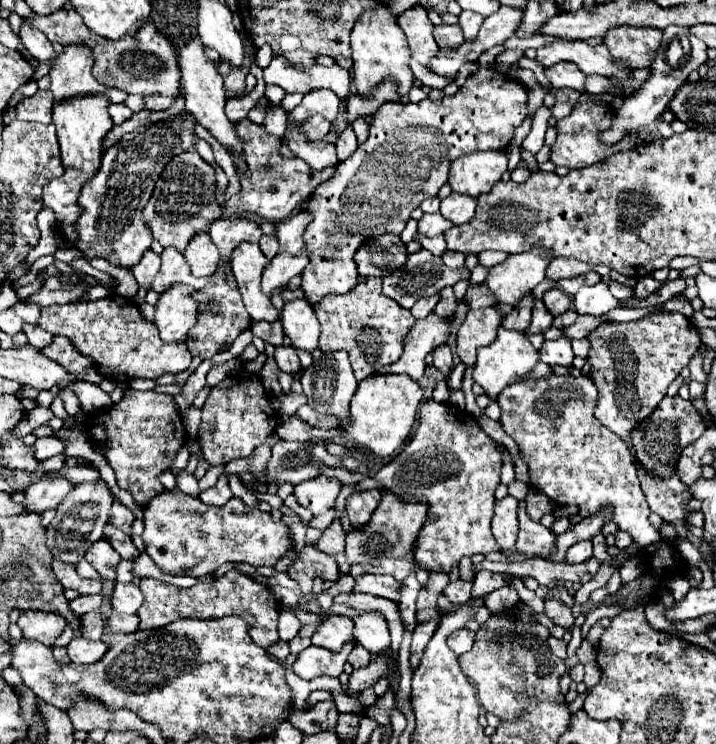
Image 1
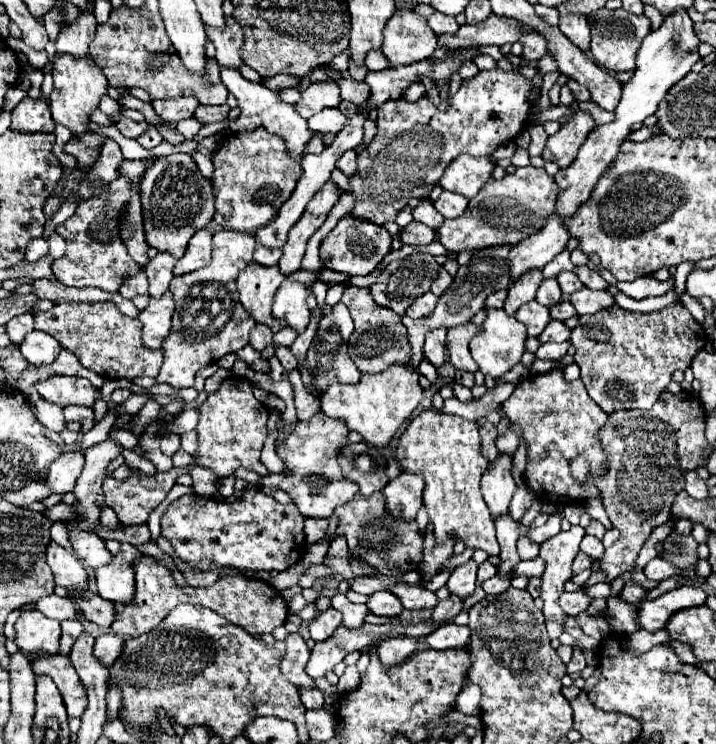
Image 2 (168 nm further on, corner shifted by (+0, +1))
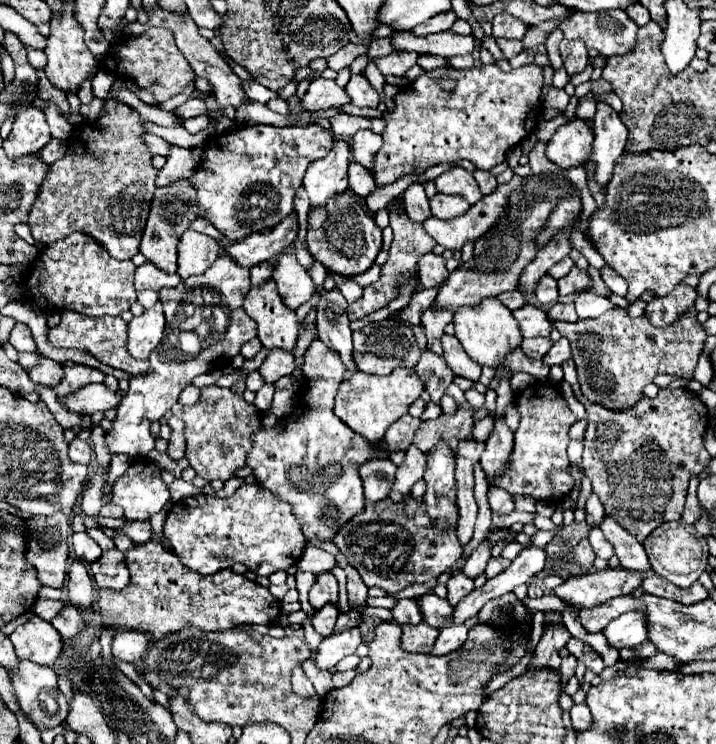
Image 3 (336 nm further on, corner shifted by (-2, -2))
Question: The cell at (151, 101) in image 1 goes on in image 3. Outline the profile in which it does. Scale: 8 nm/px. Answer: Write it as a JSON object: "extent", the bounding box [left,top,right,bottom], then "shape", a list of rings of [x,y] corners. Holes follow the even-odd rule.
{"extent":[175,98,207,120],"shape":[[[189,98],[183,106],[179,106],[175,110],[177,116],[181,116],[181,120],[187,120],[187,118],[195,118],[195,116],[201,116],[201,114],[207,114],[207,106],[203,100],[199,98]]]}

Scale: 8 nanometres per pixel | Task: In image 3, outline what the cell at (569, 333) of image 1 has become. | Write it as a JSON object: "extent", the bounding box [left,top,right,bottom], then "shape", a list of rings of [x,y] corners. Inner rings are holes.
{"extent":[521,338,551,360],"shape":[[[527,338],[527,340],[523,340],[521,348],[529,358],[541,360],[547,354],[547,350],[551,348],[551,340],[549,338]]]}

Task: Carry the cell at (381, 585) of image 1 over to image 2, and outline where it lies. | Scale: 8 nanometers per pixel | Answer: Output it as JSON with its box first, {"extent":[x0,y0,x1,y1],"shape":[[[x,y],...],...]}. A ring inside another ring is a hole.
{"extent":[389,583,439,609],"shape":[[[395,583],[389,587],[389,591],[399,597],[405,609],[431,609],[439,603],[433,591],[425,589],[423,585],[409,585],[409,583]]]}

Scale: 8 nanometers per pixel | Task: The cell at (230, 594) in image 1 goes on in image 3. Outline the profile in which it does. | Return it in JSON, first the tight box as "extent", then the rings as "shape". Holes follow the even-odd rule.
{"extent":[97,540,281,640],"shape":[[[155,540],[127,550],[125,564],[131,574],[127,588],[121,592],[99,590],[97,604],[105,624],[141,630],[159,640],[171,632],[179,632],[185,626],[199,628],[203,632],[219,632],[243,624],[271,626],[277,624],[281,614],[281,602],[261,584],[251,582],[243,574],[235,574],[231,568],[211,576],[199,576],[179,564],[179,558]]]}

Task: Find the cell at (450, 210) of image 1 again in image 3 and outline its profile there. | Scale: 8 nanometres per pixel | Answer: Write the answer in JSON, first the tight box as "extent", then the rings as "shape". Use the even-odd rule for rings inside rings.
{"extent":[431,194,471,218],"shape":[[[435,194],[431,200],[431,212],[439,218],[455,218],[461,216],[471,204],[463,200],[463,196],[449,196],[449,194]]]}

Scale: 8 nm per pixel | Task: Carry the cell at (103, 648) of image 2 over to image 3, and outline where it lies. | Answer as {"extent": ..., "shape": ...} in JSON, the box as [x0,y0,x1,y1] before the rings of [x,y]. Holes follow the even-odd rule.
{"extent":[113,630,149,664],"shape":[[[119,630],[113,640],[113,654],[125,662],[137,664],[143,660],[145,650],[149,646],[149,636],[135,630]]]}

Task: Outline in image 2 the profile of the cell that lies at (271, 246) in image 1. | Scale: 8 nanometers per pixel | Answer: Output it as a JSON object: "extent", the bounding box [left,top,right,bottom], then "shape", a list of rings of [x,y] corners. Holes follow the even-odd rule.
{"extent":[253,245,281,265],"shape":[[[257,245],[255,253],[253,253],[253,261],[261,263],[261,265],[277,265],[279,259],[281,259],[281,249],[265,249],[265,247]]]}

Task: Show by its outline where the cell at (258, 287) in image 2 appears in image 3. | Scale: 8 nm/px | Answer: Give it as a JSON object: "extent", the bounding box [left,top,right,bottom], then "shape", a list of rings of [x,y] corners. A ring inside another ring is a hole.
{"extent":[245,280,299,352],"shape":[[[269,280],[263,288],[251,288],[245,296],[245,312],[259,326],[259,340],[265,348],[281,348],[293,352],[297,344],[299,320],[297,314],[279,300],[275,282]]]}

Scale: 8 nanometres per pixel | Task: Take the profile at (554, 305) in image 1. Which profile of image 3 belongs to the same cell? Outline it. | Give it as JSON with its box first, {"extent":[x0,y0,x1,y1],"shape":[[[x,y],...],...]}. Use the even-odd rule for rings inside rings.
{"extent":[535,274,559,306],"shape":[[[549,274],[543,276],[543,280],[539,280],[539,284],[535,286],[535,294],[537,294],[537,300],[541,304],[545,304],[545,306],[555,304],[557,296],[559,296],[559,292],[557,292],[557,280],[551,278]]]}

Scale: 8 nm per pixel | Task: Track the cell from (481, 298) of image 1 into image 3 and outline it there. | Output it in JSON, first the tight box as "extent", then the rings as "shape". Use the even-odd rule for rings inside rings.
{"extent":[497,290,527,310],"shape":[[[511,290],[511,292],[503,292],[501,296],[497,296],[509,310],[517,310],[517,308],[521,308],[521,306],[525,306],[527,304],[527,300],[525,300],[525,294],[523,292],[519,292],[519,290]]]}

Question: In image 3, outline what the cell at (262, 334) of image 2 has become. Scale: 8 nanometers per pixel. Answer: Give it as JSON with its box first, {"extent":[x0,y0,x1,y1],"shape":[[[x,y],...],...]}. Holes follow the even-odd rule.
{"extent":[241,338,261,360],"shape":[[[253,338],[253,340],[249,340],[247,344],[243,344],[243,348],[241,348],[241,354],[243,354],[243,358],[245,360],[253,360],[255,356],[257,356],[257,352],[261,350],[261,342],[257,340],[257,338]]]}

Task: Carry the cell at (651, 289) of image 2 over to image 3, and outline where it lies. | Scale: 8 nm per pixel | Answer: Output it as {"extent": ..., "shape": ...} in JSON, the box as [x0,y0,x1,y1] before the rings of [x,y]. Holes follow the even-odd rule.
{"extent":[599,264,627,296],"shape":[[[605,264],[605,266],[599,270],[599,274],[601,274],[603,282],[607,284],[607,288],[609,288],[613,294],[625,296],[625,292],[627,292],[627,282],[625,282],[615,270],[611,270],[609,264]]]}

